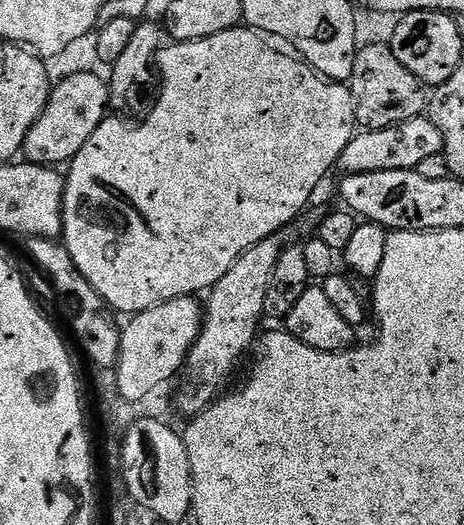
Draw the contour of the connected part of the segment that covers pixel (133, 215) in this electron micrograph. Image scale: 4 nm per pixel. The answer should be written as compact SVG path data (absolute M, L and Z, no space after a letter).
M235 28L216 32L216 36L208 36L204 40L163 45L156 63L160 80L162 76L162 95L159 96L154 111L143 120L142 127L124 132L123 126L118 124L114 116L107 116L100 128L92 132L88 144L84 144L84 148L80 148L78 155L68 163L70 175L67 173L64 178L60 238L68 248L72 260L76 260L80 276L84 276L88 284L92 284L92 288L111 311L119 310L125 316L133 316L170 300L198 296L201 295L201 290L213 290L214 285L230 271L232 264L236 264L236 260L240 260L240 256L248 252L248 248L260 244L260 240L268 240L268 236L291 225L295 221L293 218L309 204L310 197L325 180L326 173L337 167L339 156L355 136L358 120L349 85L323 78L318 71L306 65L301 57L293 53L281 54L276 47L269 44L274 45L259 31Z

